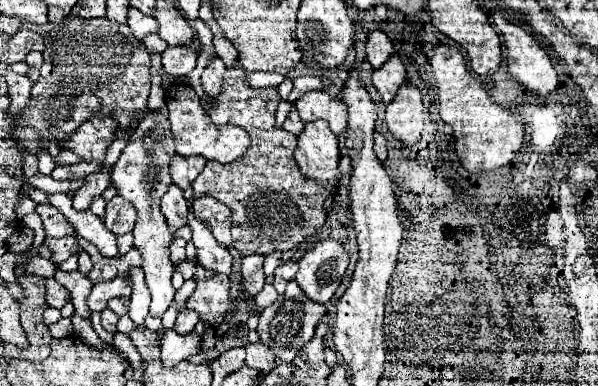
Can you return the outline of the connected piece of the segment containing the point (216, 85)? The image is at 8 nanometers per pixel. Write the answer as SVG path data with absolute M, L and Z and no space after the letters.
M214 55L214 57L208 61L206 69L202 71L202 87L204 87L204 91L206 91L210 97L218 97L218 95L222 93L224 71L226 71L226 65L224 65L224 61L222 61L218 55Z

